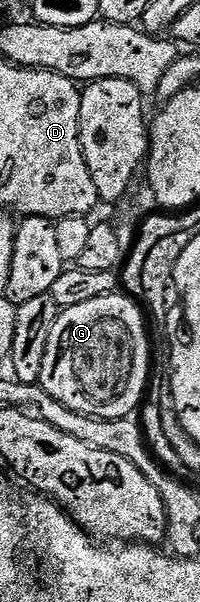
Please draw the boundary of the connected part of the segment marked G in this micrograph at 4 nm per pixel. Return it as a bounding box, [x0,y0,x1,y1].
[39,292,151,419]

